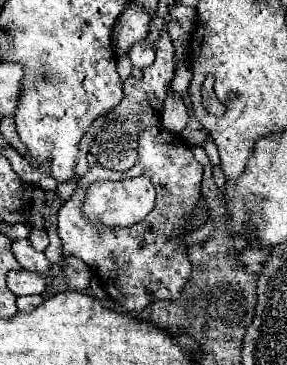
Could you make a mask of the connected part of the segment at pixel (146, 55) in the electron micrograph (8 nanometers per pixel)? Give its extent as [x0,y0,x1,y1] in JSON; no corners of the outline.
[129,38,155,68]

